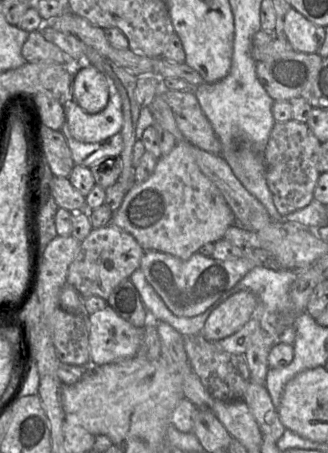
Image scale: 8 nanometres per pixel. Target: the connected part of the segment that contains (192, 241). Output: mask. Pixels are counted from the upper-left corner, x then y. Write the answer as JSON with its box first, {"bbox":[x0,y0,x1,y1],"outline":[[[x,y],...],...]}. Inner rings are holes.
{"bbox":[111,141,234,260],"outline":[[[178,141],[172,151],[160,158],[153,174],[144,182],[135,183],[125,195],[121,206],[113,212],[111,224],[130,233],[145,250],[171,254],[186,260],[210,242],[224,238],[234,215],[218,187],[201,171],[194,157],[194,145]]]}

